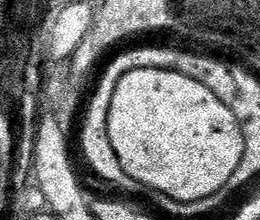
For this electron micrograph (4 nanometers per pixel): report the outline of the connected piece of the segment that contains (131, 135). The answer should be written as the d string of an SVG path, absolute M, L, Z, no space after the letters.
M139 68L130 70L118 82L118 90L114 90L114 98L110 102L110 118L108 119L108 133L110 134L110 146L114 146L114 154L118 154L118 162L122 162L122 170L130 174L145 189L153 192L161 192L178 202L198 202L202 198L210 198L218 194L234 178L234 170L238 170L238 162L243 158L243 130L237 120L237 113L228 108L213 94L202 82L190 78L186 74L178 74L170 70L158 70L157 68Z

